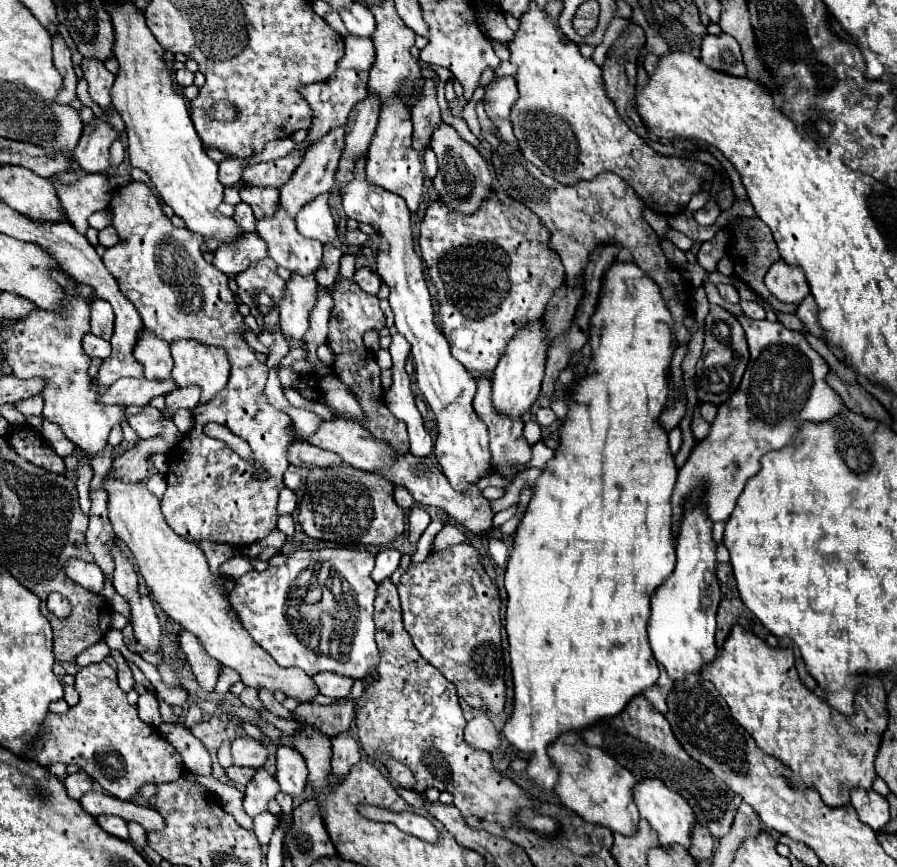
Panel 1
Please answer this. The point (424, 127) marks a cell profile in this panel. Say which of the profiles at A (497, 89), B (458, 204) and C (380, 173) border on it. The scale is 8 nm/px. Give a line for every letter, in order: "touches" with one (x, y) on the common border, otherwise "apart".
A: apart
B: touches (432, 134)
C: touches (412, 132)

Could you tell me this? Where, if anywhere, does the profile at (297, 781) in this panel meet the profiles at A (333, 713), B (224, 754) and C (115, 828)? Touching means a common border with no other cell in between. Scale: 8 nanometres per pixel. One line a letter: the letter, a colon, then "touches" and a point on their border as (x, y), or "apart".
A: apart
B: apart
C: apart

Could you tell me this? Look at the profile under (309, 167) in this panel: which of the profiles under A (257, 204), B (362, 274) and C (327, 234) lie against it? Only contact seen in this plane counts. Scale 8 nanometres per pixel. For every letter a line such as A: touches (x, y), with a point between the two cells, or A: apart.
A: touches (279, 197)
B: apart
C: touches (310, 201)

